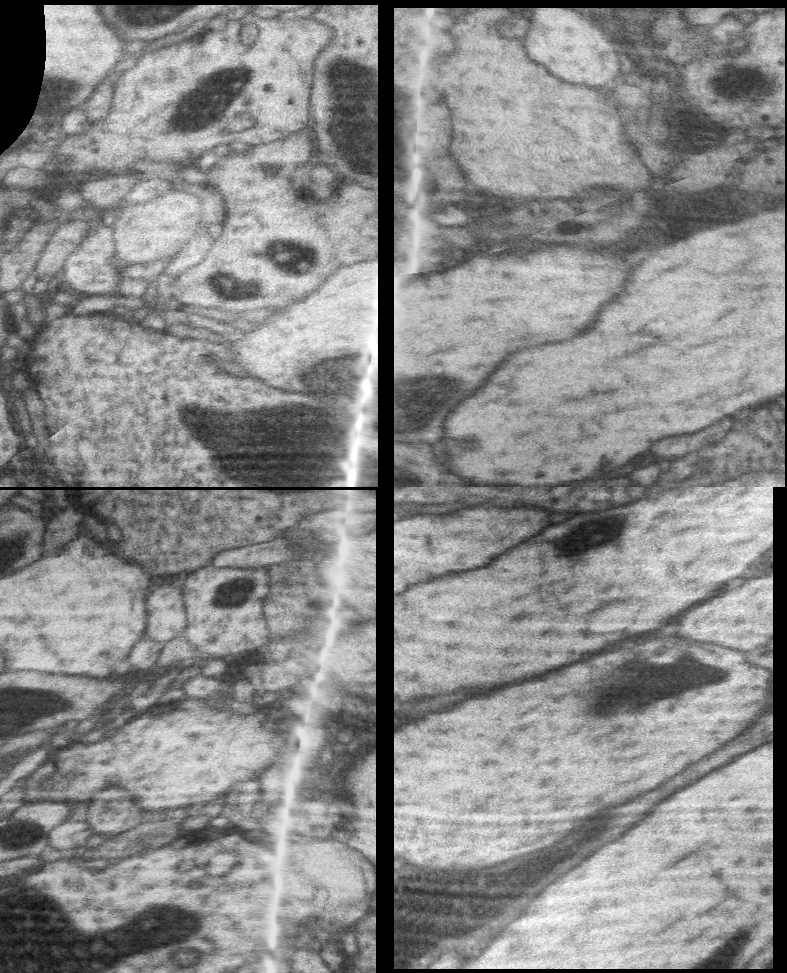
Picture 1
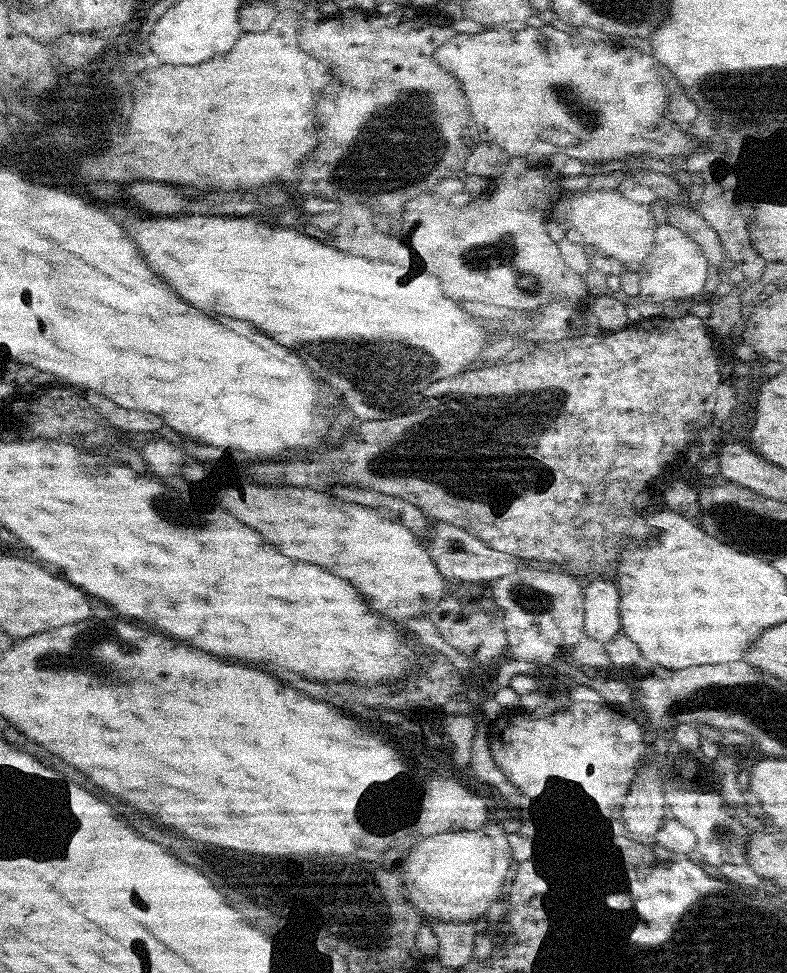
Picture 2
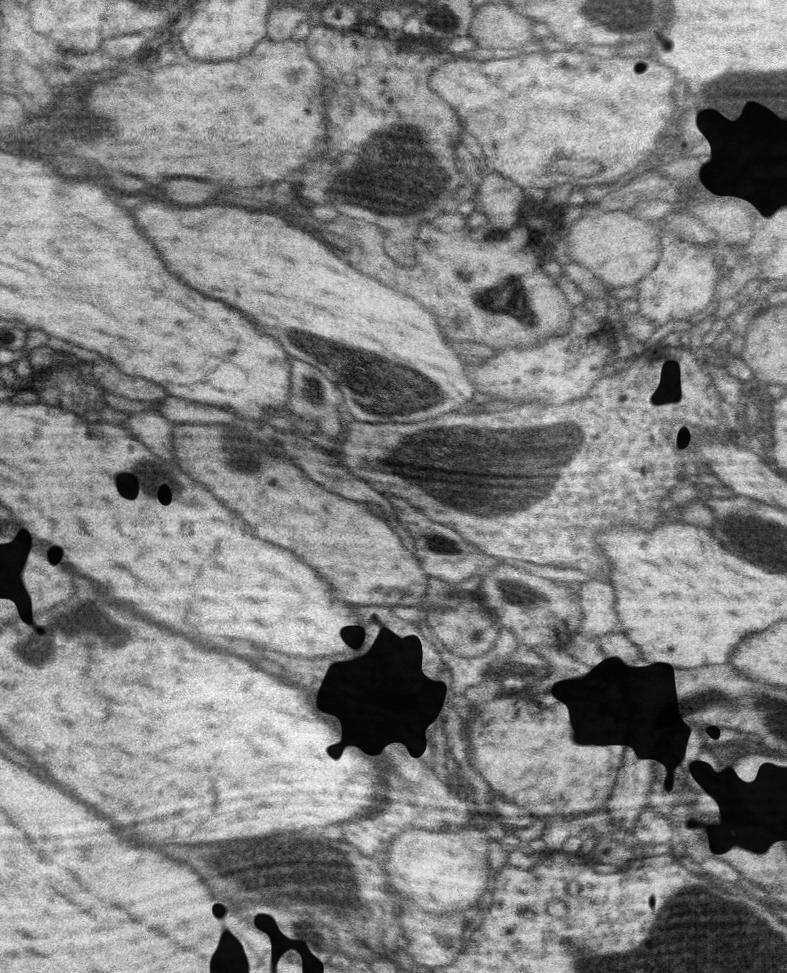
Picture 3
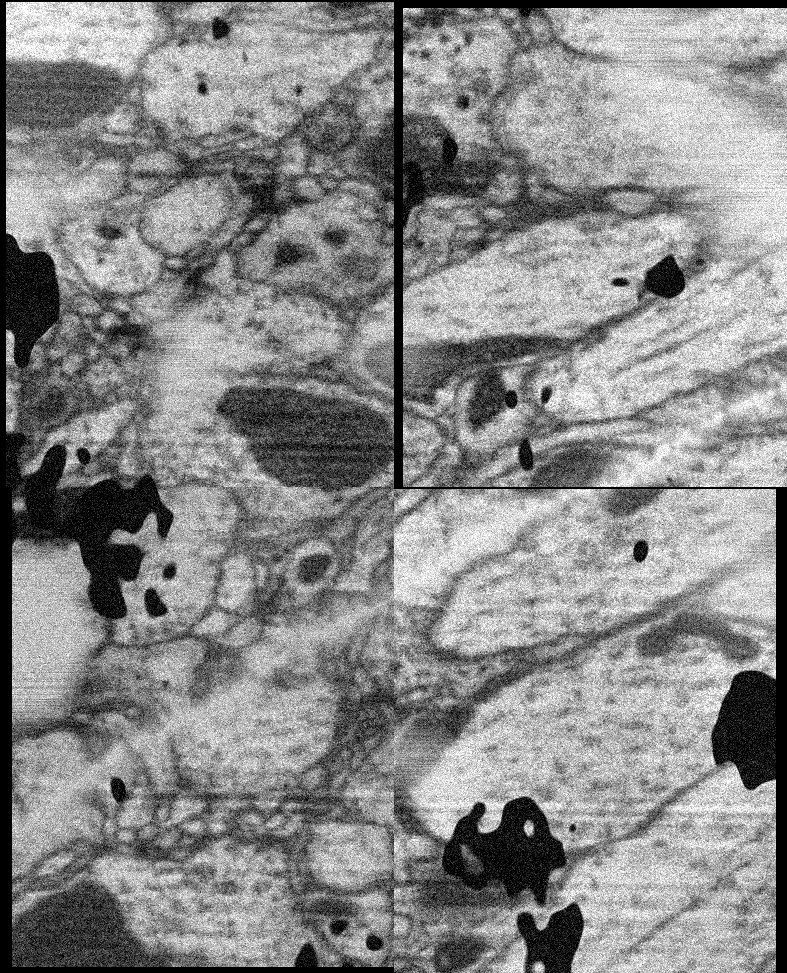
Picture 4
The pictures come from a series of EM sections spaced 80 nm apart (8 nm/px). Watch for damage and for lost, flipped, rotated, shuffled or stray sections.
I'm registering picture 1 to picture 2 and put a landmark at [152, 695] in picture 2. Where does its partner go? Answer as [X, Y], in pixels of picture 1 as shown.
[614, 704]

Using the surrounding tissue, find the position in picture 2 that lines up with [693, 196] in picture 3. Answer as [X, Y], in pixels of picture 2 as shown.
[679, 182]

